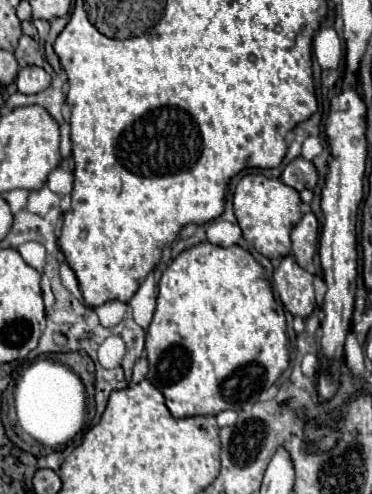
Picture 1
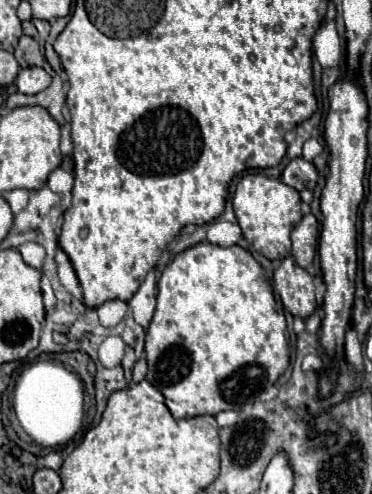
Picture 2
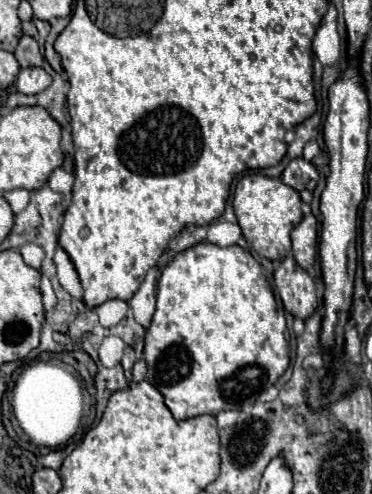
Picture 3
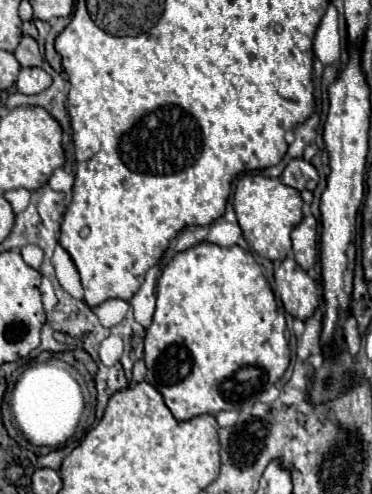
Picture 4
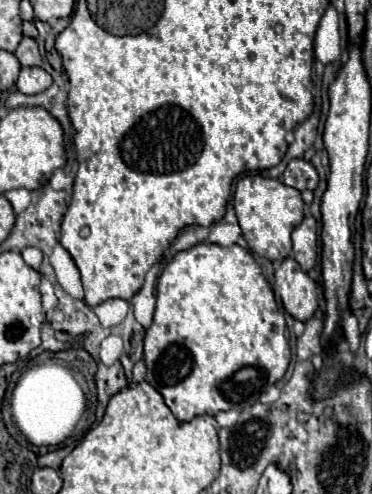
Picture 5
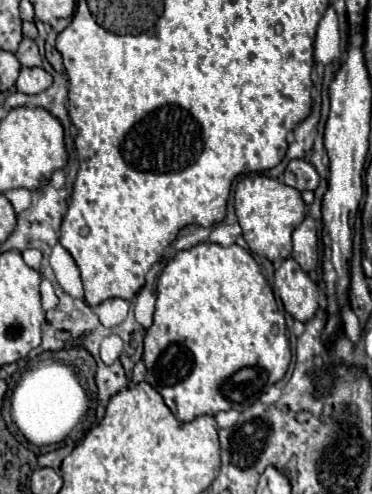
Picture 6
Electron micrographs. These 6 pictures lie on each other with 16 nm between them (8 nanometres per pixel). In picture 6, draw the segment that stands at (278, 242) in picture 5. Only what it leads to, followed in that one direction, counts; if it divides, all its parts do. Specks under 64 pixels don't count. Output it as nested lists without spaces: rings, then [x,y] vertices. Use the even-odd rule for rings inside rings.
[[[250,174],[242,178],[236,186],[234,208],[242,236],[248,242],[248,248],[258,256],[268,260],[288,258],[292,254],[292,232],[302,224],[306,216],[306,204],[300,192],[281,181],[261,174]]]

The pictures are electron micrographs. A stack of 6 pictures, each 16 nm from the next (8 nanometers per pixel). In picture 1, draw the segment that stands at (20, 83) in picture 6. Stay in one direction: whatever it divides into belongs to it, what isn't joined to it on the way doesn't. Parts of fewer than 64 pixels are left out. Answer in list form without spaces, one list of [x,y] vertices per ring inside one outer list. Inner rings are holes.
[[[28,66],[18,72],[16,86],[22,94],[38,94],[50,86],[50,74],[46,74],[44,68]]]

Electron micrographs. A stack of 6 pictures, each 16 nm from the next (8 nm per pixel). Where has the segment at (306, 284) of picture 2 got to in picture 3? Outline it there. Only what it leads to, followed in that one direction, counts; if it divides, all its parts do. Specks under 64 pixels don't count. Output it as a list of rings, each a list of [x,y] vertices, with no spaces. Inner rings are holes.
[[[292,256],[284,258],[273,276],[273,290],[280,294],[286,312],[306,320],[318,306],[314,280],[302,270]]]

